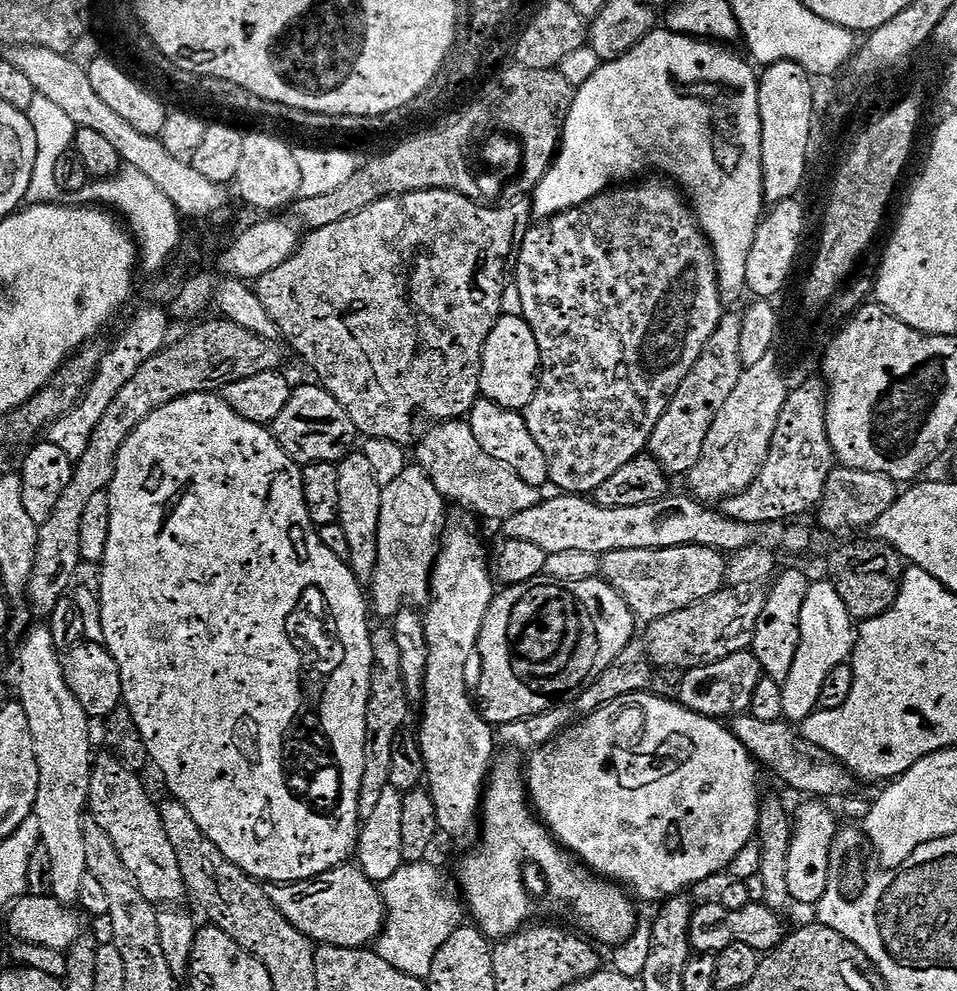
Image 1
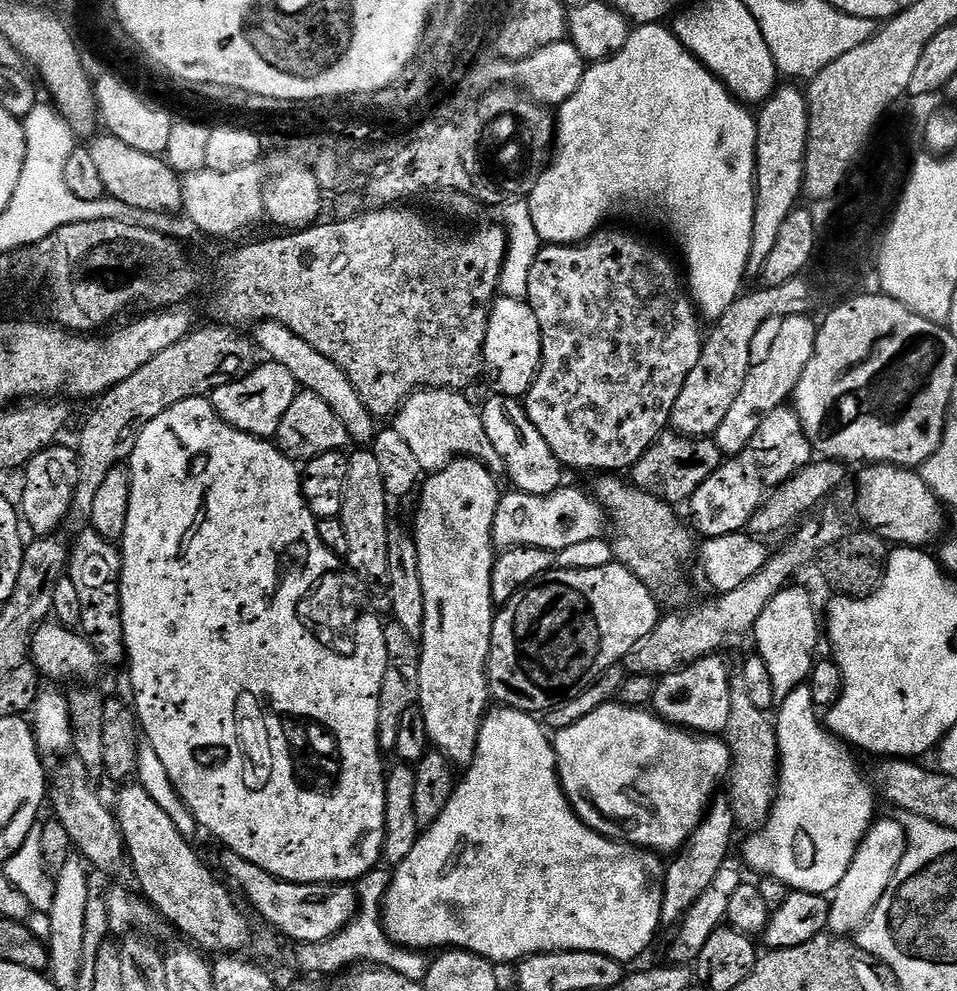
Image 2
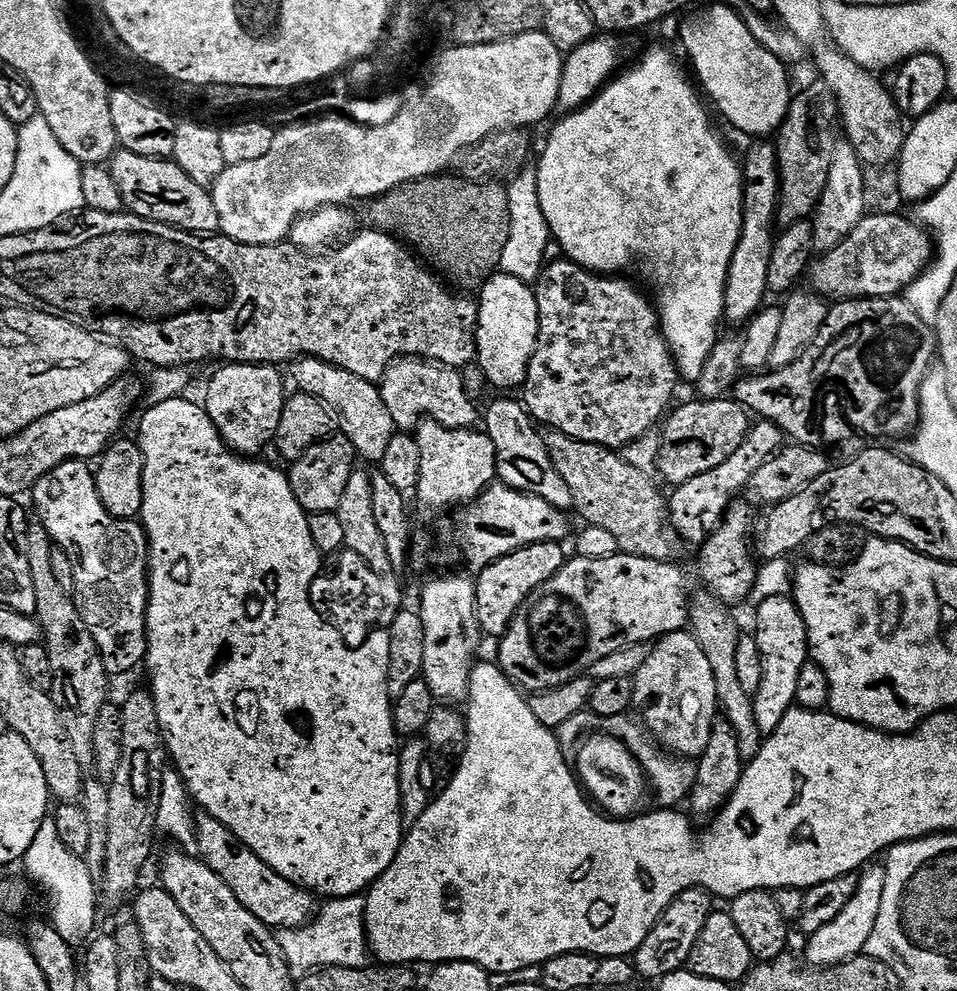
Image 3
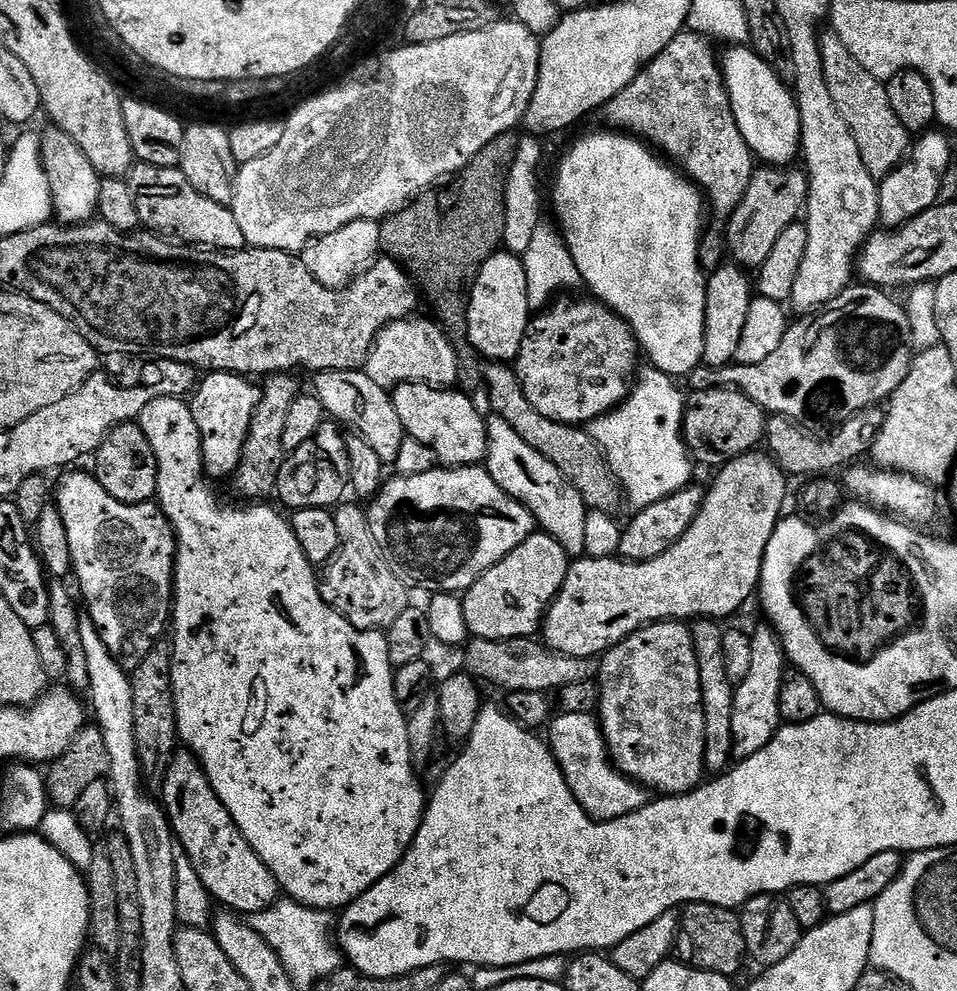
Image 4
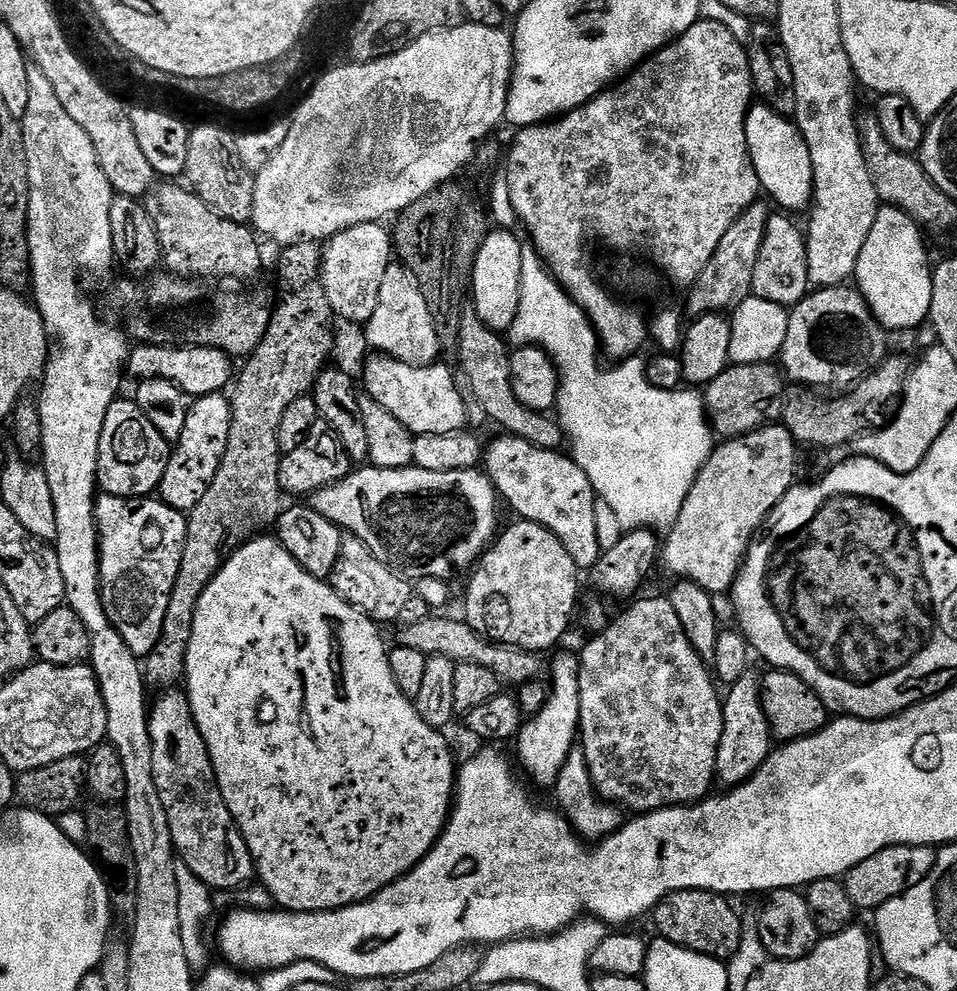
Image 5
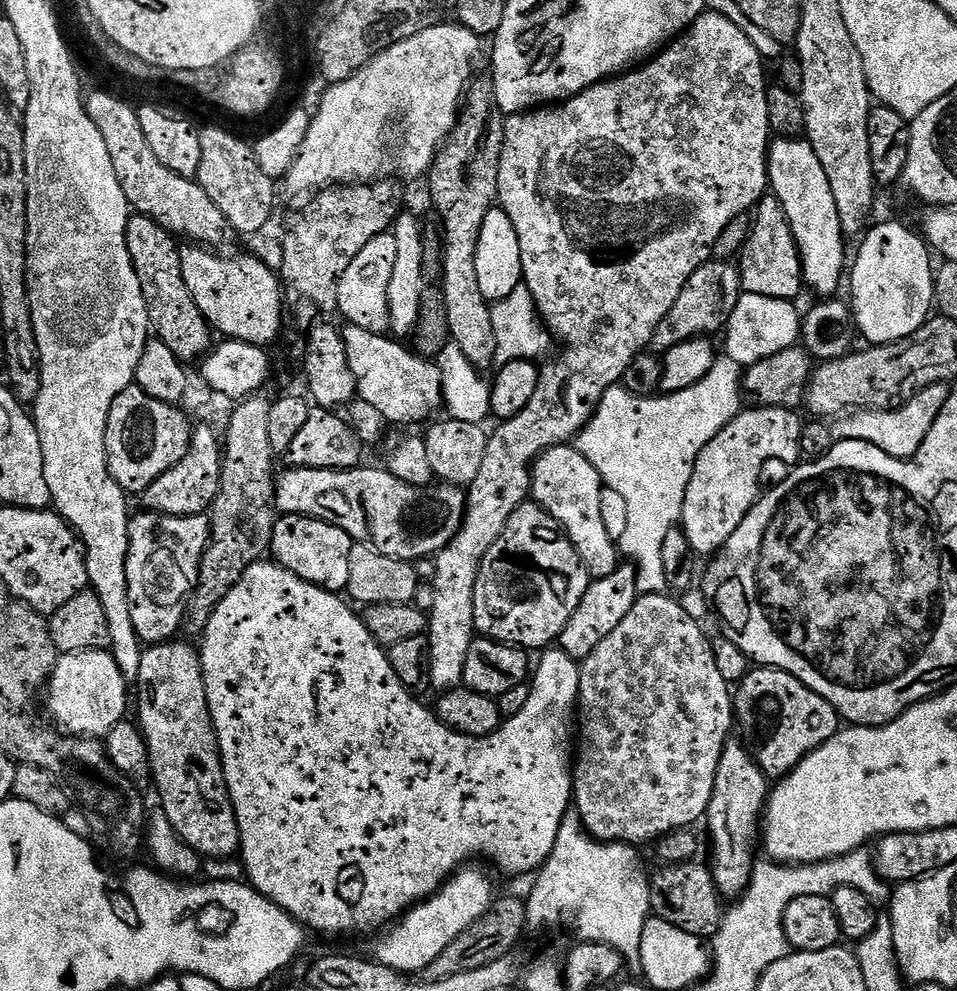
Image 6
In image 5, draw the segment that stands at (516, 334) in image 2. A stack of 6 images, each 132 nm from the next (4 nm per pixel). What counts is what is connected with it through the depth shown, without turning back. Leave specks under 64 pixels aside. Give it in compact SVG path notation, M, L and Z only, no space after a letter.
M492 230L478 250L472 271L470 304L490 330L504 334L518 318L518 302L522 294L522 250L525 245L512 230Z

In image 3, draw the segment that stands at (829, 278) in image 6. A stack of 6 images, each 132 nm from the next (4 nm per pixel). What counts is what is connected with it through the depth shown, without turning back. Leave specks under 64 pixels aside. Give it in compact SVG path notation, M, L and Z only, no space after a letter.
M725 2L694 8L687 13L688 17L681 19L678 40L684 43L692 59L695 79L703 95L716 103L717 110L738 131L756 136L752 138L768 138L779 133L794 95L794 88L788 85L785 61L770 54L770 50L750 34L743 15Z

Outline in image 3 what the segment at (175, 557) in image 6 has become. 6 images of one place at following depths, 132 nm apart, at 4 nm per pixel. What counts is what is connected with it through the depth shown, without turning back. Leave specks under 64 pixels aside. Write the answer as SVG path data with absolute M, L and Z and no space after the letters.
M67 460L65 464L59 464L54 470L47 472L32 489L30 499L36 503L36 508L40 511L39 523L43 524L44 529L50 534L53 545L63 550L66 558L70 558L70 566L74 566L74 582L76 583L74 599L82 614L82 622L86 622L86 630L90 630L90 634L102 654L102 662L106 666L109 677L116 678L123 672L132 672L139 664L141 667L148 654L148 535L144 532L143 523L139 519L119 520L109 514L96 493L96 478L93 469L83 460Z

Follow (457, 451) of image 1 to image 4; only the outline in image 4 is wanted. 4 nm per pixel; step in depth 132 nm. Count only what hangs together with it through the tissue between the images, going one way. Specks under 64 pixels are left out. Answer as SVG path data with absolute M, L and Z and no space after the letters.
M416 319L395 320L378 333L362 369L370 378L370 382L378 382L378 386L389 390L405 382L433 386L455 385L458 362L456 351L452 349L452 341L435 319Z

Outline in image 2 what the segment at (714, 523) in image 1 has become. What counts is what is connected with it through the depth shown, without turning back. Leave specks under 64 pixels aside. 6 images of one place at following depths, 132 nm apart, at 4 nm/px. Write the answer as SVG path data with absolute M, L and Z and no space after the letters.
M561 486L545 496L531 496L519 490L508 490L498 502L492 526L492 543L497 549L541 548L550 553L566 550L577 542L601 539L606 532L606 513L588 493Z

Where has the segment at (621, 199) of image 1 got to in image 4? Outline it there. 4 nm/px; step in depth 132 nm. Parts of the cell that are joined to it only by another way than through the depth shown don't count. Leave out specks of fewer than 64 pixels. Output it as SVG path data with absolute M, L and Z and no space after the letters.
M560 298L531 317L514 367L530 406L554 422L588 426L628 399L642 364L640 343L617 312L595 298Z

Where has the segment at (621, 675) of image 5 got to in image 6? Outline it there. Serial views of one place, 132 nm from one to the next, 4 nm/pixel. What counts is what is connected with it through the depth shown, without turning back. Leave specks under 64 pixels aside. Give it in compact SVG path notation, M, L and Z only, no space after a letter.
M668 594L637 595L634 606L622 623L594 649L580 664L580 699L578 701L578 747L574 752L574 767L572 769L572 799L574 810L580 815L584 830L596 840L618 842L641 846L659 841L661 838L681 830L691 829L705 819L710 806L710 794L714 794L714 774L718 774L718 758L722 758L724 743L734 732L734 692L722 678L718 666L714 663L712 640L700 627L701 621L686 614L683 603Z

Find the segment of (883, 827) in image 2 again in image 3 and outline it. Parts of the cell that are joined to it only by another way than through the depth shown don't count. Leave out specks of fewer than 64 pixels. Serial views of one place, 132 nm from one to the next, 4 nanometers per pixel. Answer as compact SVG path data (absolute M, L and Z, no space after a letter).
M868 866L863 869L858 882L858 890L854 894L854 898L850 898L850 902L846 902L846 910L842 910L842 914L838 914L838 918L834 918L834 922L822 926L822 930L818 930L812 936L807 937L808 960L812 963L809 965L822 969L846 964L849 960L857 959L867 949L870 934L874 934L874 922L878 922L878 910L882 910L882 890L886 890L886 878L888 877L888 873L883 867L872 867L876 866Z

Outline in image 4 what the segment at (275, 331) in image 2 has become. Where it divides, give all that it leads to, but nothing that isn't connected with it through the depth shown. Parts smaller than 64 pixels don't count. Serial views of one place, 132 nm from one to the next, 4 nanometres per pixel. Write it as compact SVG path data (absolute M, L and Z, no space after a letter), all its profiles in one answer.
M362 370L317 372L314 380L314 394L322 402L325 413L341 425L349 424L355 435L370 442L370 446L378 453L378 458L382 458L384 465L395 465L398 449L402 446L406 433L402 426L402 418L398 418L398 410L394 410L389 389L378 386L378 382L370 382L370 378Z

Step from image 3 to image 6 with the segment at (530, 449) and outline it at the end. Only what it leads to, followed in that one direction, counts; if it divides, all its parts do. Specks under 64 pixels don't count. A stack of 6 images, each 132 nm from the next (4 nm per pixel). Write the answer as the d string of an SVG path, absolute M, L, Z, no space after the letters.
M560 444L557 448L547 448L546 451L537 456L532 465L532 491L531 499L546 509L552 517L560 523L564 533L570 538L570 542L576 547L576 553L584 568L588 571L589 577L605 576L618 567L618 544L610 538L606 526L602 522L602 494L604 482L601 480L598 470L590 466L590 462L583 456L575 446Z

